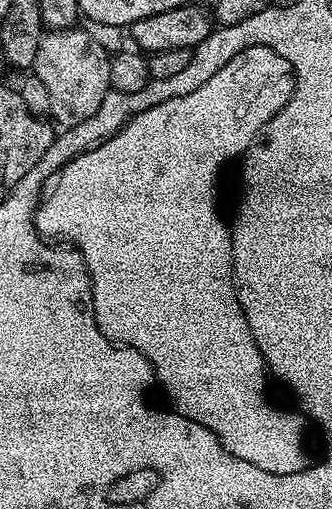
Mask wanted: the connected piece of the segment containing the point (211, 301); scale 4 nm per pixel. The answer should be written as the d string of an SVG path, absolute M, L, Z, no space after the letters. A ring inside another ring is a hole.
M252 45L227 67L219 67L215 75L211 75L203 87L191 91L188 95L179 95L135 115L119 132L108 137L106 141L98 141L93 148L86 153L80 153L75 159L71 159L57 173L51 174L41 188L41 202L37 204L37 213L33 221L37 224L37 231L42 238L62 237L70 241L70 246L75 247L76 252L85 258L85 266L89 269L89 278L93 284L93 310L99 331L108 341L116 341L118 345L126 345L135 351L139 351L153 364L153 376L165 388L165 393L174 401L176 412L189 417L195 423L207 427L219 439L219 443L228 453L259 467L259 471L271 471L271 475L295 475L299 471L309 468L314 464L315 456L309 450L309 425L306 414L300 411L288 413L285 409L276 409L269 405L269 397L265 394L265 373L267 366L265 356L259 351L255 339L251 335L251 327L243 315L243 307L237 298L237 286L233 279L232 265L232 241L233 235L227 234L221 228L220 221L215 218L212 208L213 177L214 170L225 161L226 157L232 157L238 149L242 149L249 138L256 133L257 126L269 117L285 101L290 89L289 67L281 57L271 53L268 49L262 49L259 45Z

